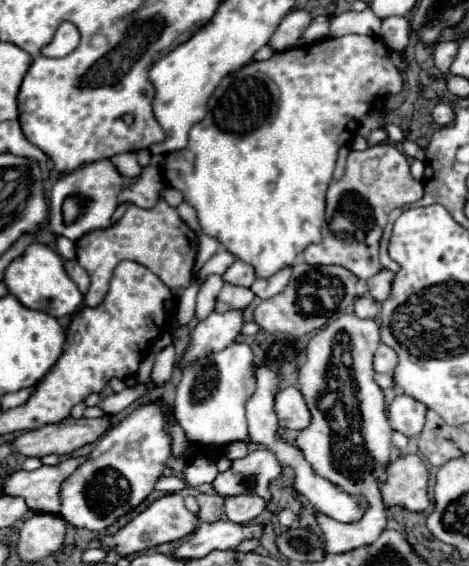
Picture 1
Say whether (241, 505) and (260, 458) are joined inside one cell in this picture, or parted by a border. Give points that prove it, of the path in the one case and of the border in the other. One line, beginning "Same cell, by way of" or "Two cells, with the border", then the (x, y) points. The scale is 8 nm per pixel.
Two cells, with the border (224, 498), (236, 497), (237, 495), (257, 495), (257, 497), (261, 497), (261, 499), (263, 499), (263, 501), (265, 501), (265, 503), (270, 506)

